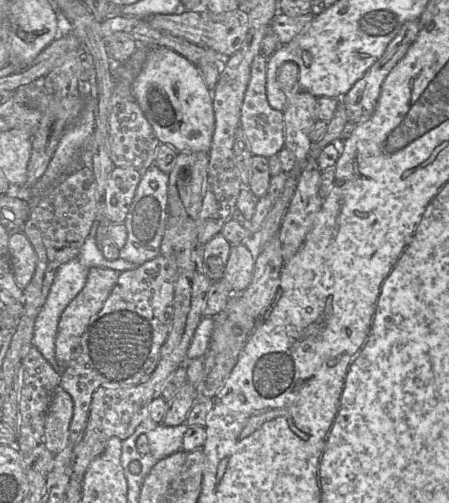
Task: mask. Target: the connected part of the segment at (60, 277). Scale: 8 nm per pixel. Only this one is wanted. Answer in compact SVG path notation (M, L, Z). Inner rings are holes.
M95 220L89 235L83 243L79 254L72 260L62 264L55 274L55 278L47 295L47 298L34 321L32 345L34 345L43 357L51 364L55 371L60 372L60 367L55 358L55 338L57 334L60 316L68 304L77 296L85 285L88 271L91 267L110 268L118 272L134 269L136 265L122 258L114 260L106 259L96 243L96 232L99 224Z

